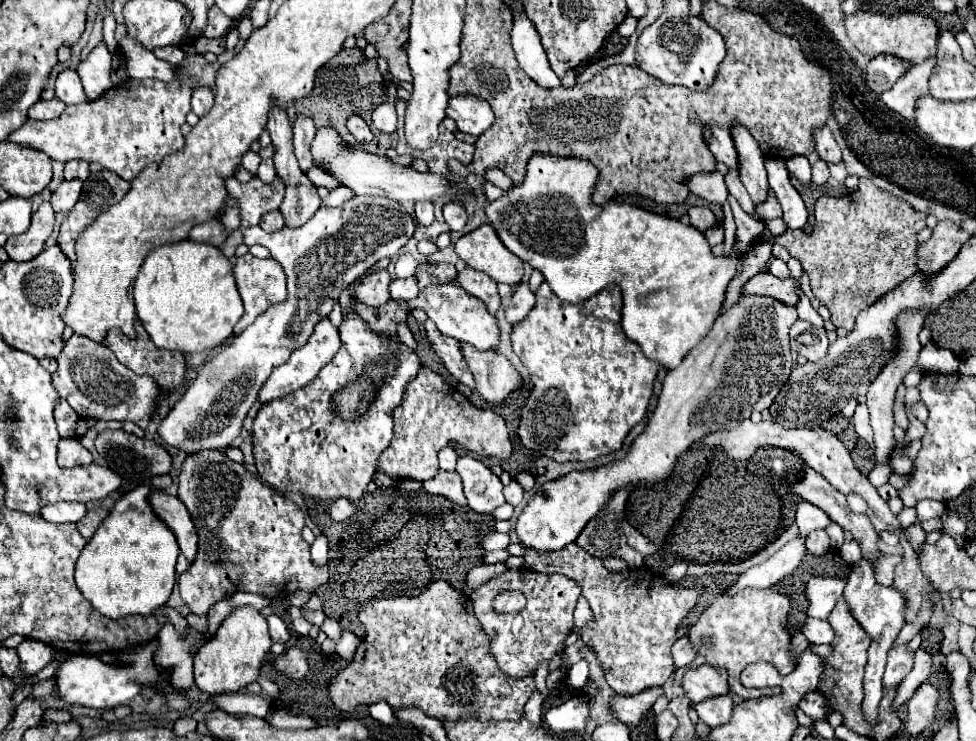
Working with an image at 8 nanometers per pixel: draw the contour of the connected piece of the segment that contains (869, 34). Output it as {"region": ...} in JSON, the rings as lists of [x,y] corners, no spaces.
{"region":[[[858,10],[856,14],[846,16],[844,26],[846,26],[848,38],[866,56],[888,52],[888,54],[896,54],[904,60],[912,60],[918,64],[936,54],[936,42],[938,42],[936,22],[918,12],[900,12],[894,16],[884,16],[884,14],[872,14],[866,10]]]}

